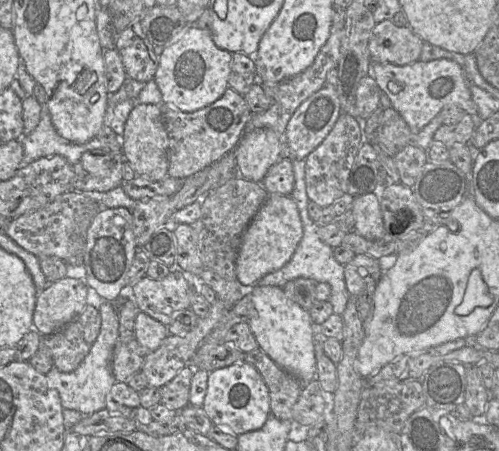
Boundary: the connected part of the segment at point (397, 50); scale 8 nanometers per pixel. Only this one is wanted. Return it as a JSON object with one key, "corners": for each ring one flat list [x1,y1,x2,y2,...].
{"corners":[[392,20,376,23,369,41,372,63,398,66,416,62,424,41,409,26,396,26]]}

